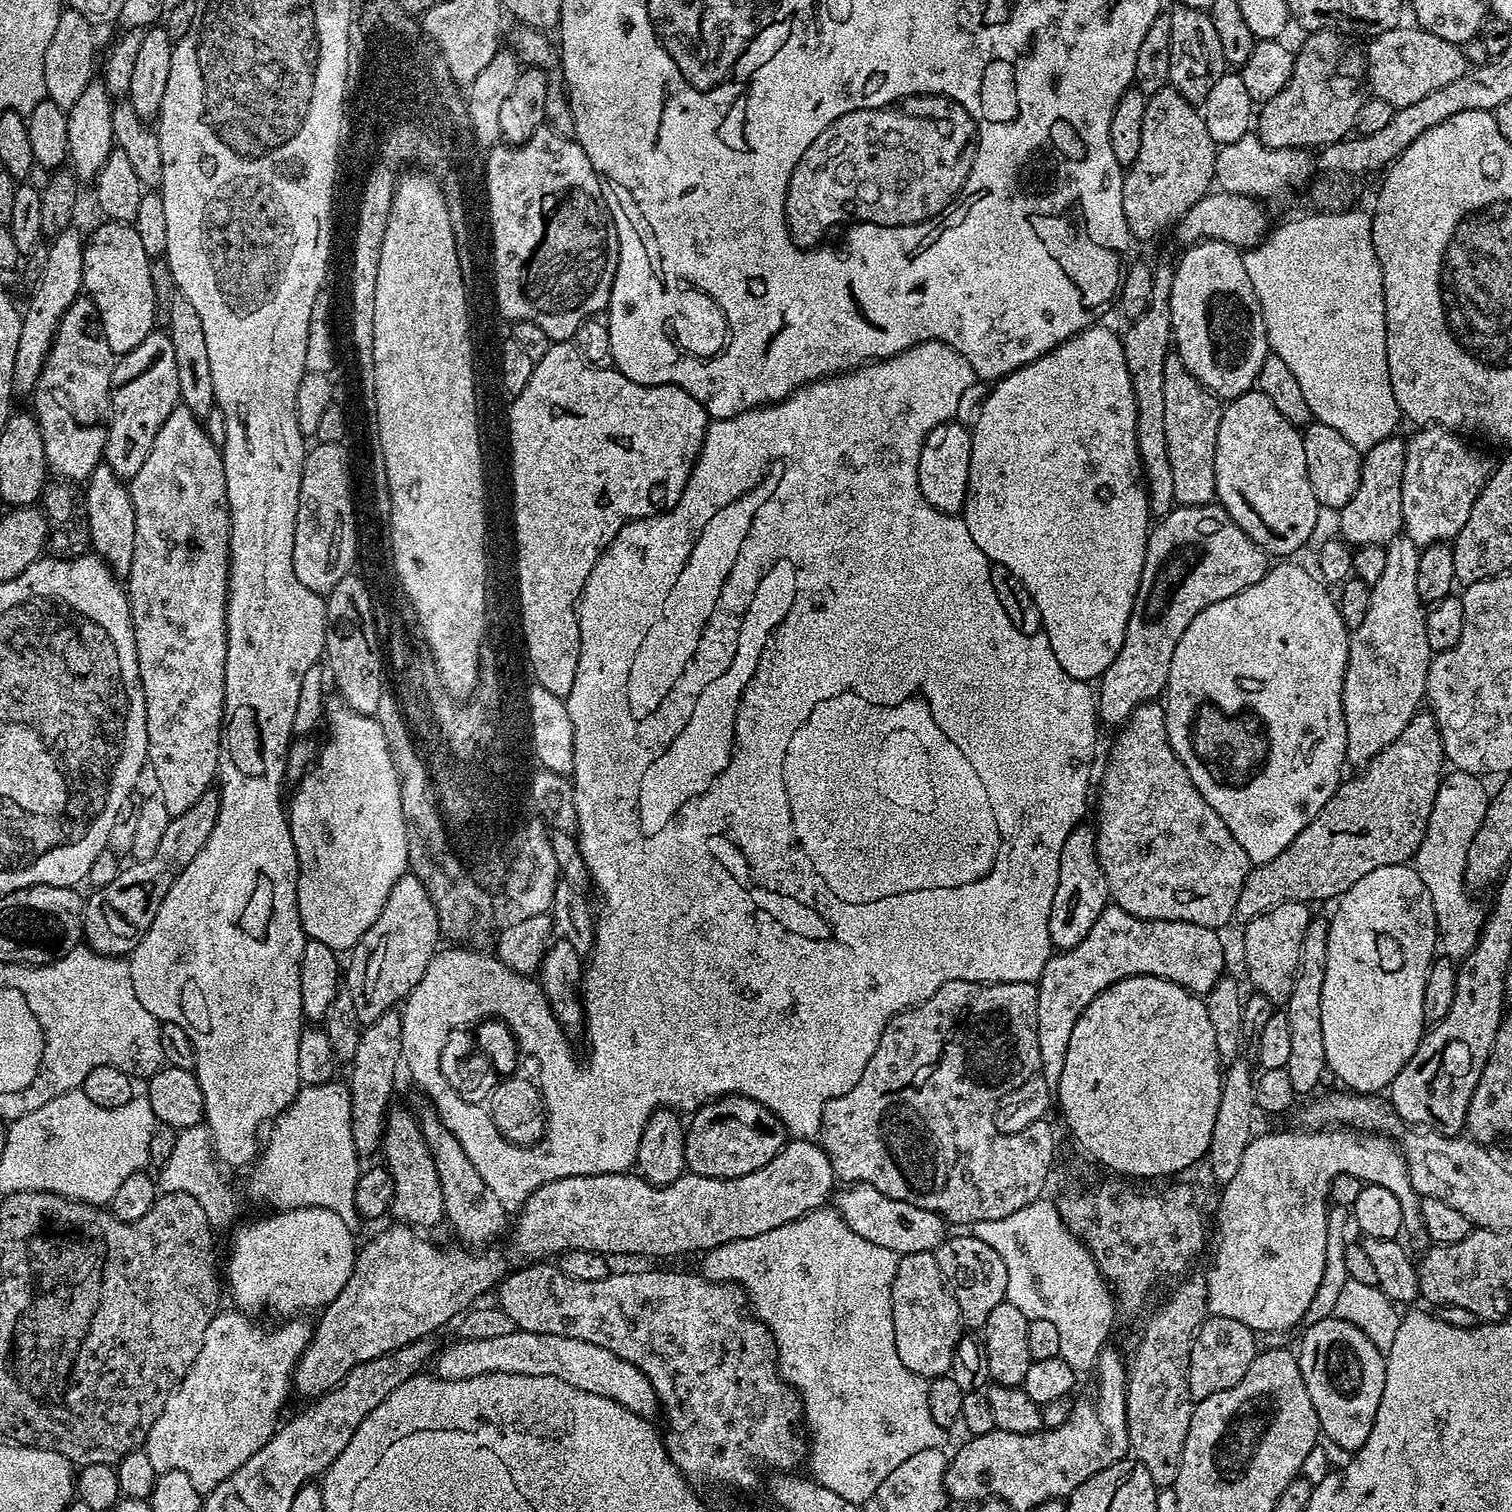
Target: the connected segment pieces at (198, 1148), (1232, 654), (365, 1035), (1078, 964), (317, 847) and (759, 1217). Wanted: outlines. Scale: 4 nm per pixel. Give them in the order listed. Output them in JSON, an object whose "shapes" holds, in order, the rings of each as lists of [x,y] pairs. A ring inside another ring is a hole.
{"shapes":[[[[207,1127],[181,1128],[176,1133],[174,1150],[166,1163],[159,1165],[158,1188],[161,1193],[181,1192],[198,1198],[198,1206],[206,1210],[206,1218],[213,1226],[228,1224],[236,1216],[236,1200],[228,1180],[219,1172],[218,1161],[212,1151],[212,1137]]],[[[1276,562],[1269,567],[1268,573],[1258,582],[1246,586],[1238,594],[1230,598],[1222,598],[1222,602],[1214,602],[1214,606],[1206,606],[1190,626],[1178,638],[1178,646],[1174,646],[1174,658],[1170,658],[1170,674],[1166,695],[1163,697],[1164,717],[1166,718],[1166,734],[1174,754],[1182,762],[1182,766],[1190,774],[1190,782],[1214,806],[1214,814],[1226,822],[1226,830],[1234,834],[1238,846],[1246,850],[1249,861],[1253,865],[1270,862],[1270,858],[1278,858],[1304,827],[1311,822],[1330,802],[1332,795],[1342,783],[1340,771],[1346,768],[1346,722],[1344,721],[1344,671],[1348,665],[1348,641],[1350,629],[1342,622],[1340,606],[1335,595],[1332,596],[1327,587],[1311,571],[1307,572],[1300,564],[1292,562]]],[[[399,1011],[382,1014],[361,1031],[358,1050],[354,1050],[350,1064],[352,1077],[346,1083],[346,1092],[352,1098],[352,1137],[357,1153],[367,1158],[371,1152],[379,1153],[384,1143],[384,1119],[388,1117],[389,1107],[393,1103],[396,1067],[399,1069],[402,1064],[402,1018]]],[[[1109,906],[1102,910],[1102,914],[1098,914],[1098,922],[1094,922],[1090,934],[1086,934],[1086,938],[1082,938],[1082,942],[1078,942],[1078,946],[1066,948],[1057,951],[1046,962],[1046,966],[1042,970],[1038,981],[1036,993],[1038,994],[1038,1054],[1040,1055],[1039,1075],[1046,1078],[1046,1082],[1055,1090],[1058,1082],[1062,1078],[1062,1070],[1066,1066],[1066,1050],[1070,1050],[1070,1034],[1074,1034],[1074,1022],[1078,1022],[1078,1018],[1082,1014],[1082,1010],[1086,1010],[1086,1006],[1090,1006],[1090,1002],[1094,1002],[1094,998],[1098,998],[1098,994],[1102,994],[1102,990],[1106,990],[1114,982],[1125,980],[1131,976],[1157,976],[1163,980],[1174,982],[1178,986],[1182,986],[1188,992],[1197,994],[1207,994],[1211,988],[1218,983],[1221,976],[1225,975],[1224,968],[1224,944],[1220,941],[1221,933],[1215,928],[1207,928],[1206,926],[1194,926],[1190,922],[1178,922],[1177,920],[1139,920],[1130,914],[1126,914],[1126,910]]],[[[333,698],[333,700],[329,699],[325,703],[324,720],[326,721],[326,728],[328,724],[328,741],[325,742],[324,748],[322,744],[310,770],[305,771],[299,777],[298,783],[300,785],[297,786],[292,800],[290,796],[290,803],[287,805],[286,811],[290,834],[294,838],[294,850],[300,867],[296,893],[298,894],[298,914],[304,927],[305,937],[309,940],[323,942],[324,945],[330,946],[338,954],[344,954],[355,946],[370,926],[374,925],[378,914],[382,914],[382,906],[386,906],[386,902],[390,898],[390,890],[394,890],[398,878],[409,871],[408,835],[406,834],[406,822],[402,814],[400,779],[394,770],[394,762],[390,762],[390,750],[386,746],[386,737],[382,734],[382,726],[378,726],[375,715],[367,716],[361,712],[356,712],[345,700]]],[[[788,1142],[784,1145],[784,1150],[776,1155],[775,1160],[766,1162],[758,1170],[754,1170],[751,1176],[739,1176],[738,1178],[710,1178],[709,1176],[694,1176],[685,1174],[679,1176],[672,1184],[649,1184],[643,1176],[639,1174],[617,1174],[614,1176],[571,1176],[570,1178],[558,1178],[553,1184],[543,1184],[538,1186],[536,1192],[530,1194],[530,1198],[519,1208],[520,1224],[513,1223],[510,1228],[512,1232],[512,1248],[521,1256],[524,1262],[540,1262],[543,1256],[559,1257],[561,1252],[567,1252],[570,1248],[591,1248],[599,1250],[605,1254],[616,1256],[680,1256],[683,1252],[692,1252],[695,1248],[707,1250],[722,1246],[727,1240],[737,1240],[738,1238],[754,1238],[754,1234],[766,1234],[766,1230],[774,1230],[777,1226],[782,1226],[786,1222],[794,1222],[800,1216],[805,1216],[807,1212],[813,1212],[815,1208],[825,1207],[824,1200],[833,1195],[834,1173],[830,1166],[830,1158],[816,1142]]]]}

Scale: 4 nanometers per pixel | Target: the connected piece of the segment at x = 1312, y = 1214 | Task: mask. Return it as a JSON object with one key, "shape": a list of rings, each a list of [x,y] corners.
{"shape":[[[1347,1126],[1299,1131],[1253,1135],[1234,1178],[1223,1185],[1220,1209],[1216,1212],[1216,1257],[1212,1260],[1216,1268],[1206,1275],[1208,1311],[1213,1316],[1234,1318],[1257,1334],[1284,1332],[1294,1327],[1315,1302],[1328,1268],[1327,1254],[1316,1252],[1316,1232],[1328,1228],[1328,1183],[1338,1174],[1354,1174],[1364,1184],[1386,1186],[1394,1198],[1405,1202],[1417,1199],[1404,1154],[1387,1135]]]}

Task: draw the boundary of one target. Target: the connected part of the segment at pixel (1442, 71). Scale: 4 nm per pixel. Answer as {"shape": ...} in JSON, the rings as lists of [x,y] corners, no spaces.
{"shape":[[[1401,26],[1375,33],[1368,44],[1368,84],[1371,95],[1382,102],[1390,102],[1395,110],[1414,106],[1414,102],[1434,94],[1456,78],[1462,78],[1470,65],[1461,45],[1451,44],[1419,26]]]}

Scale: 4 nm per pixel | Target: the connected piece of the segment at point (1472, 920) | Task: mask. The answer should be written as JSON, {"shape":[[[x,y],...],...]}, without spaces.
{"shape":[[[1455,770],[1449,771],[1441,779],[1426,834],[1414,857],[1415,870],[1422,878],[1426,890],[1430,890],[1439,947],[1443,955],[1453,962],[1459,962],[1471,954],[1486,919],[1485,909],[1483,911],[1472,901],[1475,899],[1464,886],[1468,847],[1474,834],[1478,834],[1490,799],[1489,789],[1484,789],[1484,784],[1485,781],[1479,776]]]}

